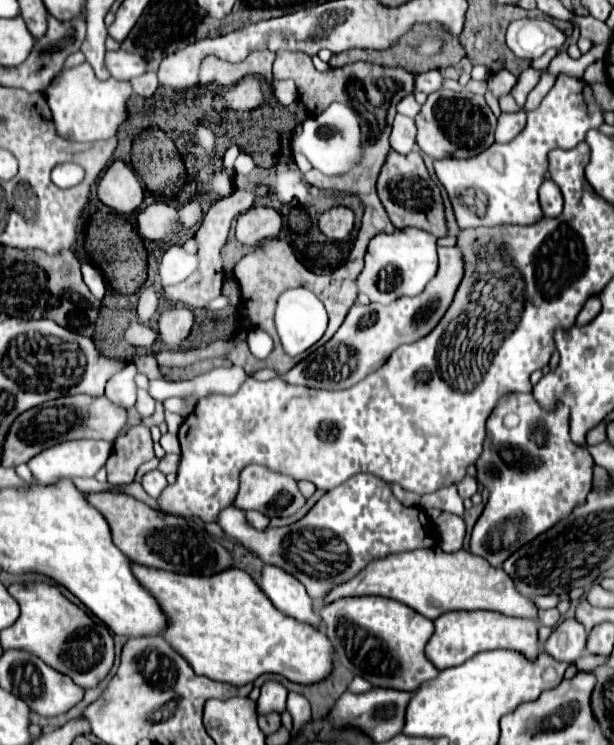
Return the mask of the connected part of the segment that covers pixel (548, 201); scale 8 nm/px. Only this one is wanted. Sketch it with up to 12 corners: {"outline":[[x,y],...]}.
{"outline":[[551,179],[541,185],[539,199],[545,217],[559,217],[563,197]]}

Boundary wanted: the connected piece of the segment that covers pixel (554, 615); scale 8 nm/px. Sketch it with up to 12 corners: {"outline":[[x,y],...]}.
{"outline":[[541,609],[539,623],[553,629],[561,621],[557,609]]}

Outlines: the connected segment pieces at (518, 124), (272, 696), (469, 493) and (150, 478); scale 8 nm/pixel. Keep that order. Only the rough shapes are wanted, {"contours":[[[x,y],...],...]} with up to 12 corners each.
{"contours":[[[525,111],[501,113],[497,143],[509,143],[525,127]],[[277,681],[261,687],[257,715],[283,713],[287,691]],[[467,477],[457,485],[463,499],[473,497],[477,481]],[[149,471],[141,485],[149,497],[159,499],[167,487],[165,475]]]}

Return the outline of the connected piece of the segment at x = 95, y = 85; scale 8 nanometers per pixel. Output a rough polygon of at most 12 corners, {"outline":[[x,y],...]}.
{"outline":[[89,63],[45,90],[57,135],[111,139],[127,119],[129,81]]}

